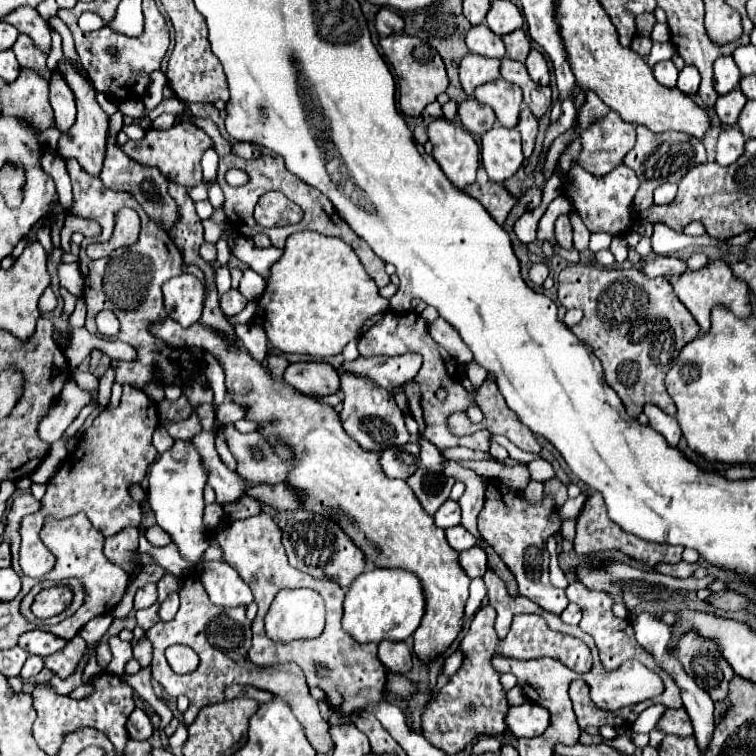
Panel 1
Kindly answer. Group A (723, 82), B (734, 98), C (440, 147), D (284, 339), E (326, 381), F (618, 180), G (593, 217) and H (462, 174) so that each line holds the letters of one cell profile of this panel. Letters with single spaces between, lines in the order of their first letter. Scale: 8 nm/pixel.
A
B
C H
D
E
F G

